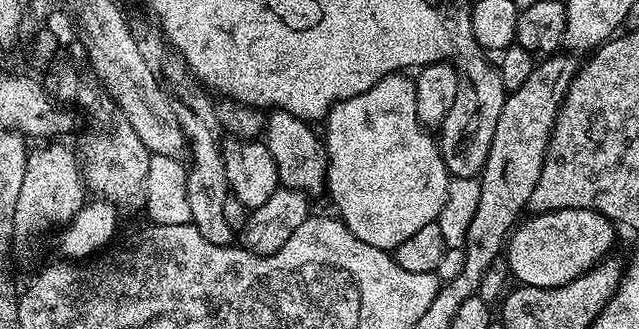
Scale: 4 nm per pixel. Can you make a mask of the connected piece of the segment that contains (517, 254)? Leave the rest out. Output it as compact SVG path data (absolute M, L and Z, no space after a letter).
M557 209L540 211L530 217L532 219L524 218L512 230L505 244L505 260L508 269L515 274L516 284L524 287L560 287L581 277L612 254L611 246L615 243L617 227L601 213L589 209Z

